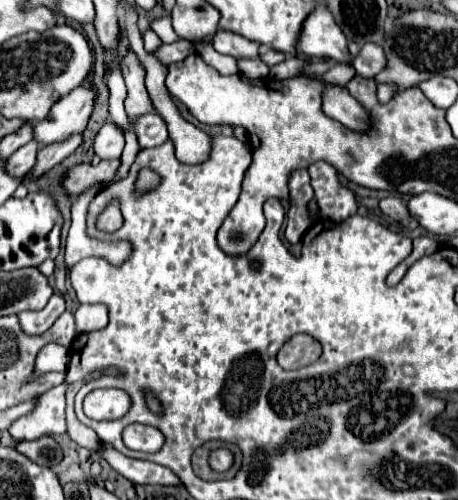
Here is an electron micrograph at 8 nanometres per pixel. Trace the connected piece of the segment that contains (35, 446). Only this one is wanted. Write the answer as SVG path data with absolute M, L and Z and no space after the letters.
M49 435L39 437L37 441L21 441L17 445L17 451L27 455L31 461L37 461L39 465L47 465L47 467L53 467L63 459L63 451L59 443Z

